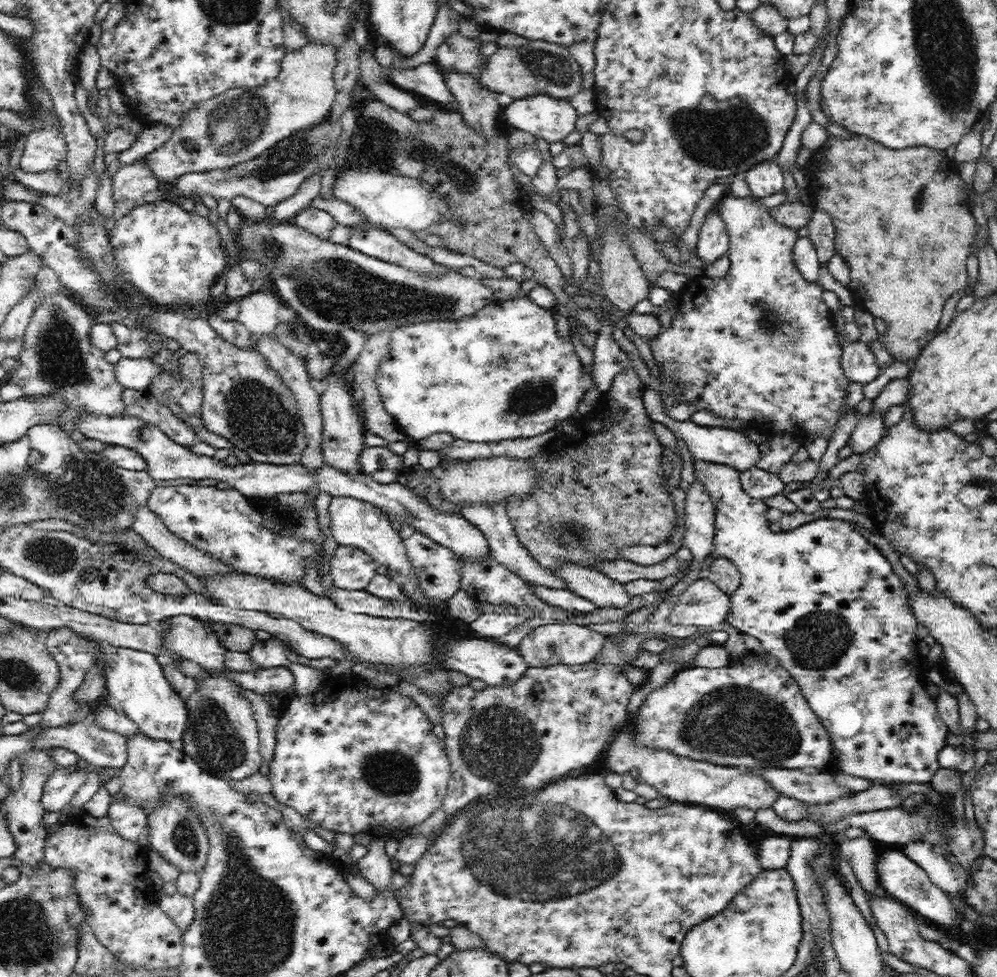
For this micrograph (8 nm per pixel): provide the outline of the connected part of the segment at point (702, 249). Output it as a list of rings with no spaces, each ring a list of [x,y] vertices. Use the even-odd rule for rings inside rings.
[[[710,213],[699,230],[696,256],[705,268],[728,254],[729,250],[730,237],[724,222],[717,213]]]

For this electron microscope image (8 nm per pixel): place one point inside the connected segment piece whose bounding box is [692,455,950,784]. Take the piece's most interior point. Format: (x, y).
(823, 587)

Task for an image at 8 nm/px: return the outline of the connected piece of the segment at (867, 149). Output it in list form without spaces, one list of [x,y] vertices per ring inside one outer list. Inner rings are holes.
[[[861,135],[849,140],[834,137],[814,153],[816,160],[812,162],[812,170],[809,171],[811,177],[820,183],[820,190],[815,194],[815,206],[832,214],[836,227],[835,254],[842,257],[850,267],[851,291],[855,303],[861,304],[875,317],[885,320],[887,329],[880,335],[879,342],[894,360],[909,367],[918,362],[922,351],[933,339],[931,333],[936,332],[946,304],[942,298],[950,298],[956,290],[968,286],[966,256],[979,230],[971,213],[971,201],[962,193],[964,180],[959,174],[940,170],[939,165],[946,160],[943,157],[946,157],[944,151],[929,147],[890,149]],[[902,260],[906,260],[908,266],[908,274],[904,276]]]

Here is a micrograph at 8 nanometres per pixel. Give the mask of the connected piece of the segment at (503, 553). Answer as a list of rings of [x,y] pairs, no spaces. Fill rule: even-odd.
[[[496,505],[495,507],[466,506],[462,508],[462,516],[468,519],[468,522],[475,524],[488,537],[492,549],[491,557],[498,564],[502,564],[503,567],[506,567],[510,572],[514,572],[530,585],[544,586],[552,590],[565,588],[566,583],[551,569],[542,566],[520,542],[518,535],[514,532],[512,523],[510,523],[507,511],[504,510],[502,505]]]

